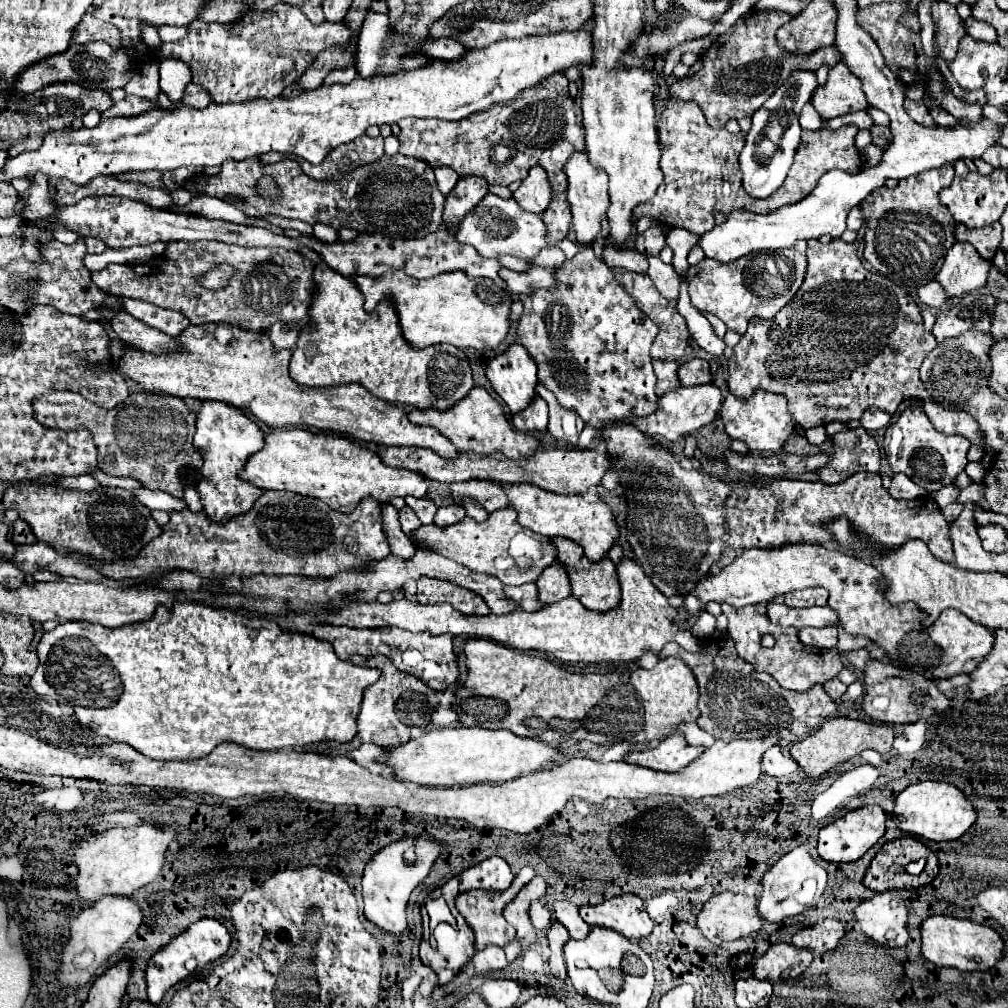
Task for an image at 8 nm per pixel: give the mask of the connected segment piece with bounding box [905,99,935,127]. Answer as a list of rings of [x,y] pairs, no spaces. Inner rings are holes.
[[[905,99],[905,109],[907,109],[909,117],[913,117],[917,123],[927,125],[927,127],[935,125],[933,117],[929,115],[929,109],[927,109],[923,103],[919,103],[919,101],[911,101],[911,99]]]

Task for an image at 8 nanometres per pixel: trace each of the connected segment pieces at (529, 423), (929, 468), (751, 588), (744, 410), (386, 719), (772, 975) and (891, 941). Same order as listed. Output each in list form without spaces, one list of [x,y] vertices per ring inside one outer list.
[[[537,395],[535,401],[523,411],[513,415],[513,425],[523,433],[545,433],[547,431],[547,403]]]
[[[907,407],[899,419],[885,429],[885,455],[895,473],[905,473],[913,483],[925,491],[937,491],[953,483],[967,465],[967,451],[971,443],[961,435],[939,433],[921,407]]]
[[[789,543],[773,549],[751,547],[743,550],[731,565],[723,567],[717,575],[705,575],[691,593],[683,595],[683,611],[687,617],[697,617],[709,601],[727,601],[733,607],[745,607],[767,603],[779,595],[807,587],[825,587],[829,591],[827,605],[839,615],[839,625],[845,633],[871,639],[887,651],[895,665],[899,663],[901,669],[921,673],[931,681],[973,673],[995,643],[991,629],[973,623],[957,609],[945,609],[931,625],[923,625],[929,615],[917,613],[919,607],[915,603],[891,605],[883,597],[887,581],[878,569],[849,553],[825,549],[815,543]]]
[[[757,389],[755,395],[749,399],[739,399],[729,393],[721,407],[721,419],[731,439],[741,439],[749,447],[749,451],[759,451],[759,453],[777,453],[781,451],[789,435],[803,433],[801,425],[793,421],[793,417],[787,411],[787,399],[761,389]]]
[[[373,663],[373,665],[377,665],[381,669],[381,677],[377,683],[373,683],[371,687],[365,689],[363,705],[361,705],[361,713],[359,713],[357,735],[349,743],[343,743],[343,745],[333,745],[333,741],[323,743],[327,751],[347,753],[347,751],[357,749],[357,745],[361,745],[361,743],[399,747],[409,741],[411,727],[425,729],[429,725],[429,713],[435,709],[435,703],[437,703],[435,691],[429,689],[417,677],[411,677],[411,675],[395,669],[395,665],[391,665],[391,663]]]
[[[777,943],[755,961],[753,977],[771,983],[795,979],[811,965],[811,961],[813,955],[807,949],[795,949],[791,943]]]
[[[897,891],[877,893],[873,899],[863,901],[853,915],[853,921],[865,937],[879,945],[903,947],[909,939],[907,933],[907,909],[899,901]]]

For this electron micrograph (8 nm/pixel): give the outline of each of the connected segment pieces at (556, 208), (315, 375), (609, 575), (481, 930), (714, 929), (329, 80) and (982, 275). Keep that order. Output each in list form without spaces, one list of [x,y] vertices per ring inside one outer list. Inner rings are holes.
[[[555,197],[551,209],[547,209],[547,213],[543,215],[543,221],[549,229],[547,237],[551,237],[551,241],[563,239],[571,227],[571,211],[567,201],[563,197]]]
[[[325,263],[313,271],[313,297],[309,321],[301,329],[289,375],[299,385],[329,387],[361,383],[375,397],[417,409],[449,409],[473,387],[471,367],[465,353],[453,345],[411,349],[403,341],[395,303],[383,301],[373,313],[363,309],[363,293],[351,277],[337,275]]]
[[[557,537],[557,561],[561,565],[565,565],[567,575],[569,575],[569,583],[573,589],[573,597],[579,599],[587,609],[591,611],[609,611],[615,605],[619,605],[619,581],[617,581],[617,573],[615,573],[615,565],[609,559],[603,561],[589,561],[583,555],[583,547],[569,541],[569,539],[561,539]]]
[[[523,867],[519,871],[519,875],[513,879],[511,887],[505,891],[465,891],[457,897],[457,911],[465,917],[465,921],[473,927],[475,931],[475,949],[485,949],[487,945],[499,945],[505,947],[507,943],[511,943],[515,939],[515,929],[505,921],[503,917],[503,909],[507,907],[507,903],[521,891],[521,887],[525,883],[529,883],[535,877],[535,871],[531,867]]]
[[[723,891],[703,905],[697,917],[697,929],[713,945],[747,937],[761,929],[761,917],[755,905],[755,897]]]
[[[349,65],[347,69],[335,69],[335,73],[329,73],[325,77],[325,83],[327,85],[333,85],[333,83],[349,83],[355,77],[357,77],[357,71],[355,71],[353,65]]]
[[[955,243],[943,261],[941,271],[935,275],[935,281],[943,287],[949,297],[957,297],[969,291],[979,289],[987,281],[989,263],[975,253],[969,243]]]

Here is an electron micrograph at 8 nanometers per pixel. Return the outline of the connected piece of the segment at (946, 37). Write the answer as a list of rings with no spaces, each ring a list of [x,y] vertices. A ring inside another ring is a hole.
[[[945,1],[933,3],[933,21],[939,25],[939,51],[945,57],[945,61],[953,61],[957,53],[957,43],[965,35],[963,19],[957,15],[955,5],[949,5]]]

